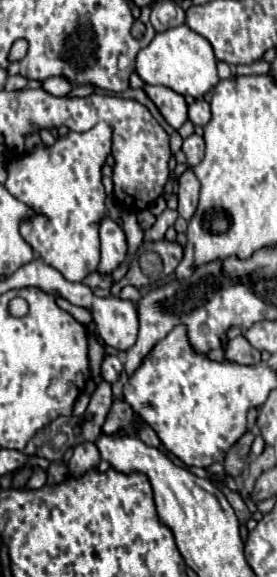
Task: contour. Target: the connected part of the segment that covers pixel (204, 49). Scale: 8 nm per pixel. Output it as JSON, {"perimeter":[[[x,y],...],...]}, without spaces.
{"perimeter":[[[188,25],[156,33],[152,43],[138,53],[136,73],[148,85],[164,85],[180,95],[192,97],[202,97],[218,83],[216,57],[212,55],[212,45],[202,35],[196,35],[196,31],[192,31]]]}

